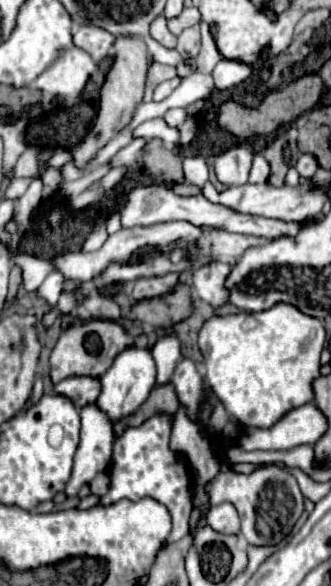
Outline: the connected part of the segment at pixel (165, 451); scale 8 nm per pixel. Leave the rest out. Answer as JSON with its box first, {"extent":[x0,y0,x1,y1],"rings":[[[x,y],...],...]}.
{"extent":[99,413,193,547],"rings":[[[157,413],[143,421],[139,427],[127,427],[121,435],[113,441],[113,461],[107,469],[109,473],[109,491],[99,497],[99,505],[107,507],[121,499],[139,501],[143,497],[151,497],[167,507],[173,529],[169,537],[165,539],[163,547],[167,547],[173,541],[179,541],[189,533],[189,515],[193,509],[191,501],[191,469],[183,455],[179,451],[173,451],[169,447],[171,441],[171,427],[173,427],[173,415],[169,413]]]}

